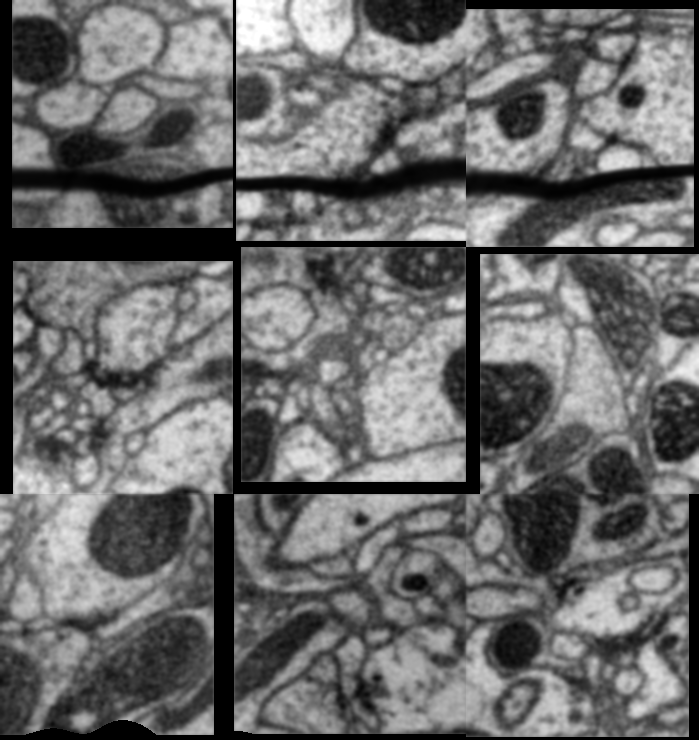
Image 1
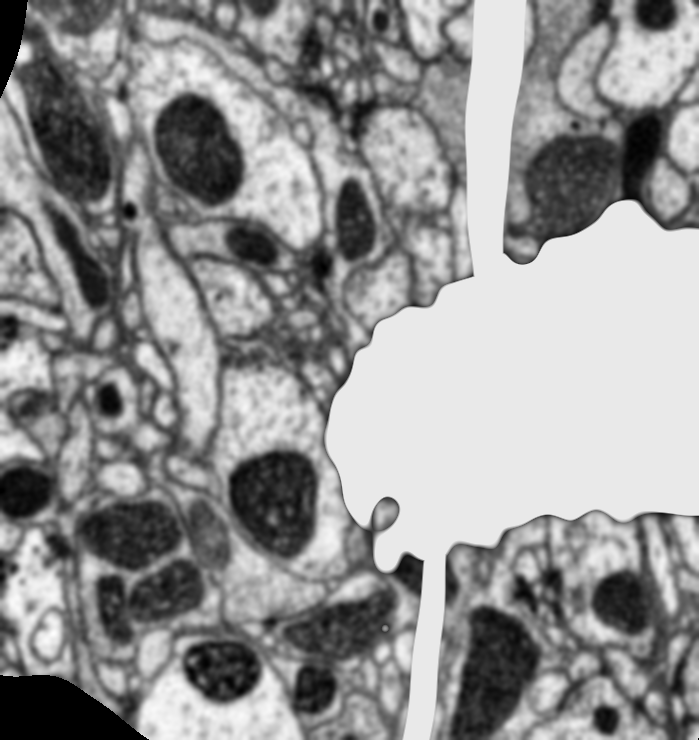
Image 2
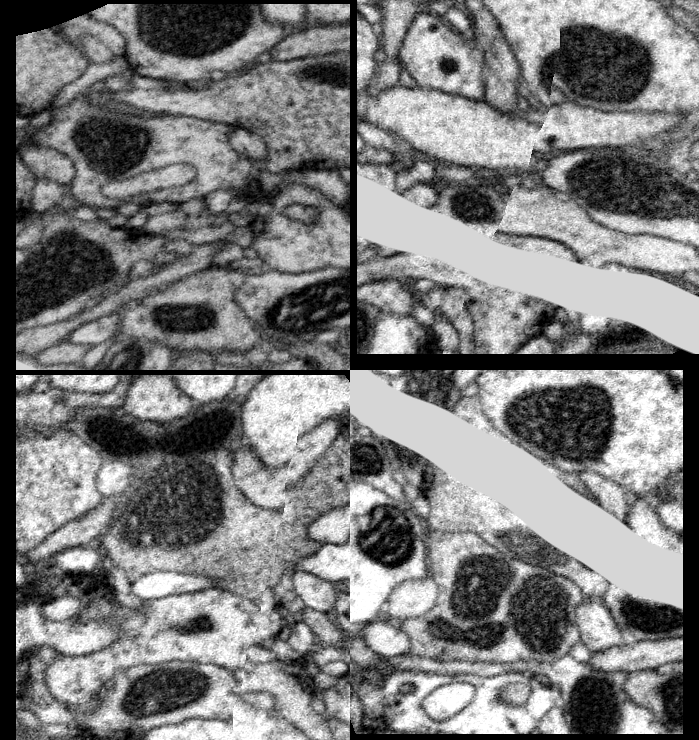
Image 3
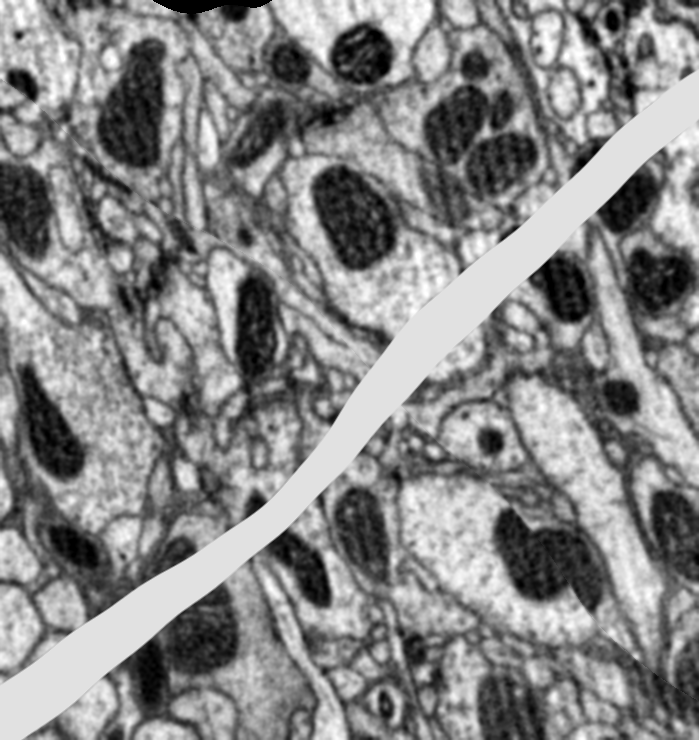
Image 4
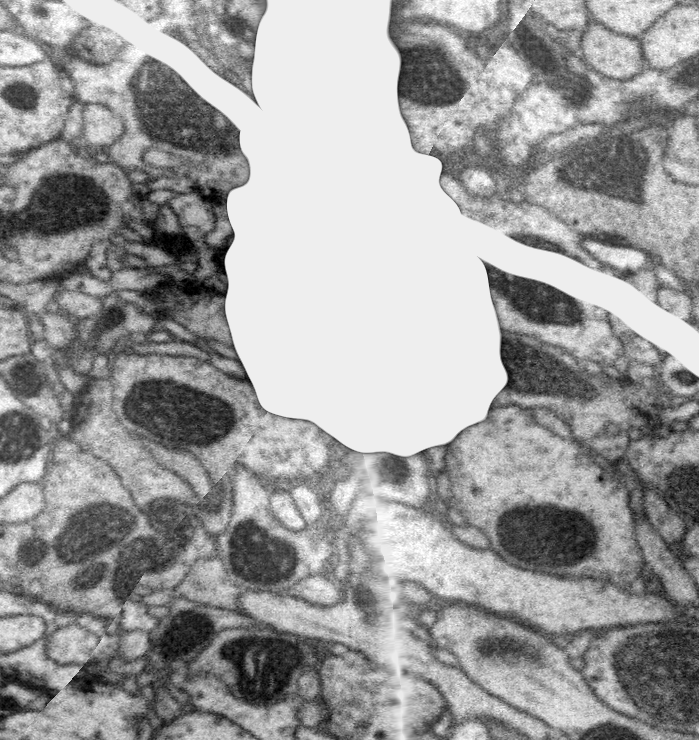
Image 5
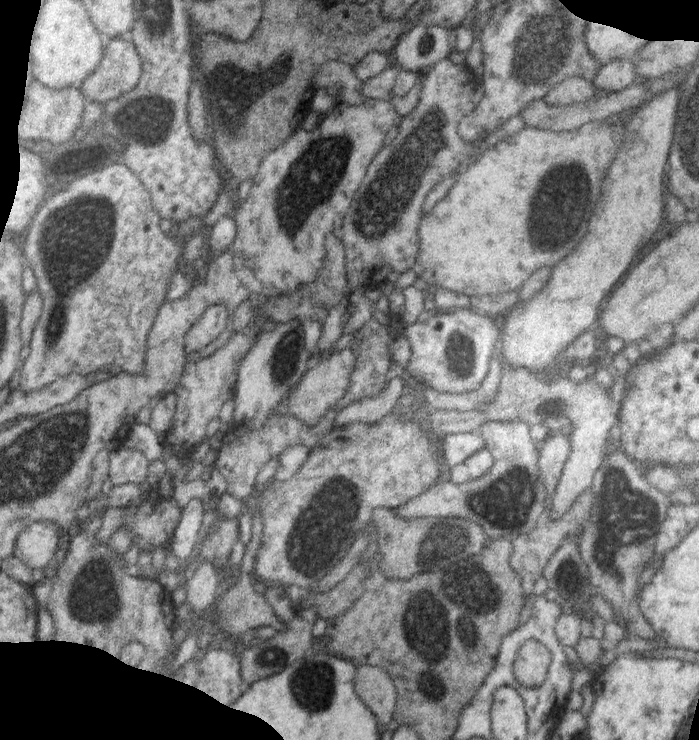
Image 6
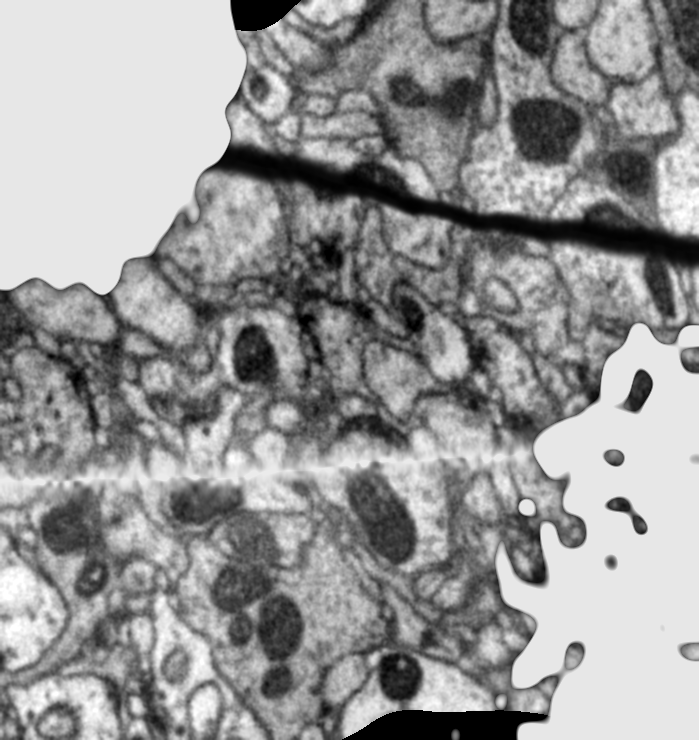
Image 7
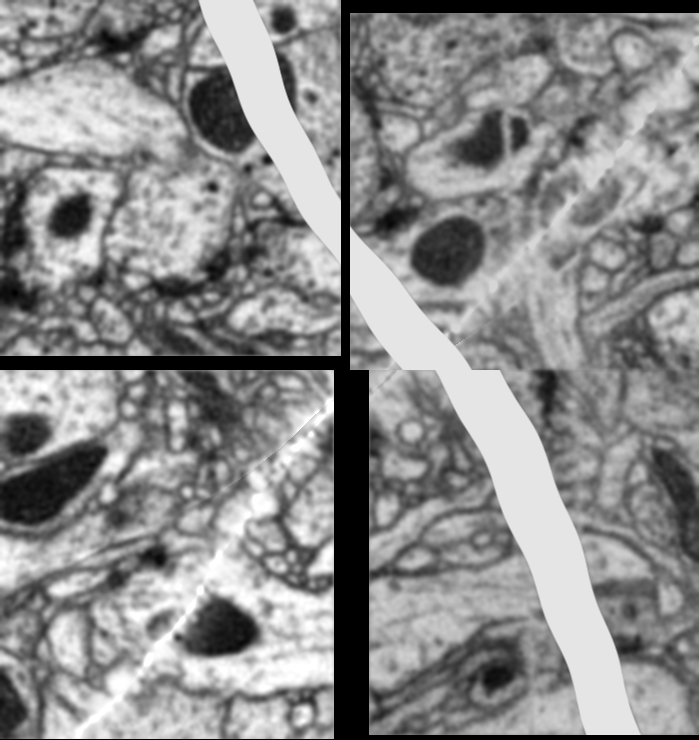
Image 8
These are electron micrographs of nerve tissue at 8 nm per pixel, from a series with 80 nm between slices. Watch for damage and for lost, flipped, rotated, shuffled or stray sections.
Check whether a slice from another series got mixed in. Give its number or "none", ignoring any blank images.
8

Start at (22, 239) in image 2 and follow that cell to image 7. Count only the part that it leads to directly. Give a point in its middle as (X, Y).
(54, 409)

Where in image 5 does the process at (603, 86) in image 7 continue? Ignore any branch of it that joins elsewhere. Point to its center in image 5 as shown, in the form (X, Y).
(619, 58)

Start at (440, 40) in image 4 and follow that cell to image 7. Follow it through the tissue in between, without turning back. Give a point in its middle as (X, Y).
(346, 675)

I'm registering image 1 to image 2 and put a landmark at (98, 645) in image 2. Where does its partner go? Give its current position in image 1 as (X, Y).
(654, 529)

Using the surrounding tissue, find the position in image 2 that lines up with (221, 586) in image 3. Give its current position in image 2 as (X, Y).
(447, 145)

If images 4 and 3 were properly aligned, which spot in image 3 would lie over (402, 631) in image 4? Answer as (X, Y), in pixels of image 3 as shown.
(293, 658)

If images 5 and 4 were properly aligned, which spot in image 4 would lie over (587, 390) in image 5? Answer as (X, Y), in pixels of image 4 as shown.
(391, 604)

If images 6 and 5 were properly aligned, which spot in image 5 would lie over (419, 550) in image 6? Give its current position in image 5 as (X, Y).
(171, 504)

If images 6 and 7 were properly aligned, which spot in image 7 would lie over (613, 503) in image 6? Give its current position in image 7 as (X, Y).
(85, 512)

